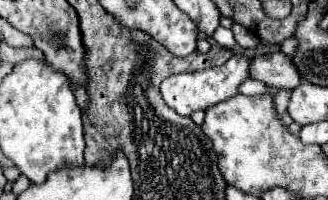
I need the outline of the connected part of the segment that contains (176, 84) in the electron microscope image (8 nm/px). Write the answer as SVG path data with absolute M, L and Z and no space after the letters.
M234 54L226 64L218 66L218 68L208 68L208 70L200 70L200 72L192 72L192 74L174 74L174 76L166 78L160 84L160 92L162 92L164 102L170 108L174 108L182 116L190 116L198 108L206 110L208 106L214 106L226 98L236 96L238 86L244 80L248 80L248 58L244 54Z

